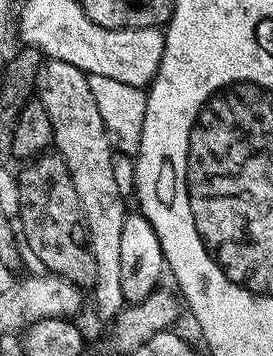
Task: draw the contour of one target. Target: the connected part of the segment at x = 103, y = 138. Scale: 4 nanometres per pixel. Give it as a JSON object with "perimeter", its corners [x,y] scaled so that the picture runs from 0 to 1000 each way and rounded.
{"perimeter":[[[161,171],[143,188],[136,281],[165,292],[165,315],[179,315],[179,337],[194,337],[194,410],[253,472],[319,632],[319,683],[352,725],[348,860],[370,890],[418,896],[458,857],[443,820],[443,638],[458,629],[473,581],[451,570],[451,534],[436,525],[421,455],[407,447],[414,390],[370,337],[341,258],[326,258],[322,211],[267,191],[267,180]]]}

